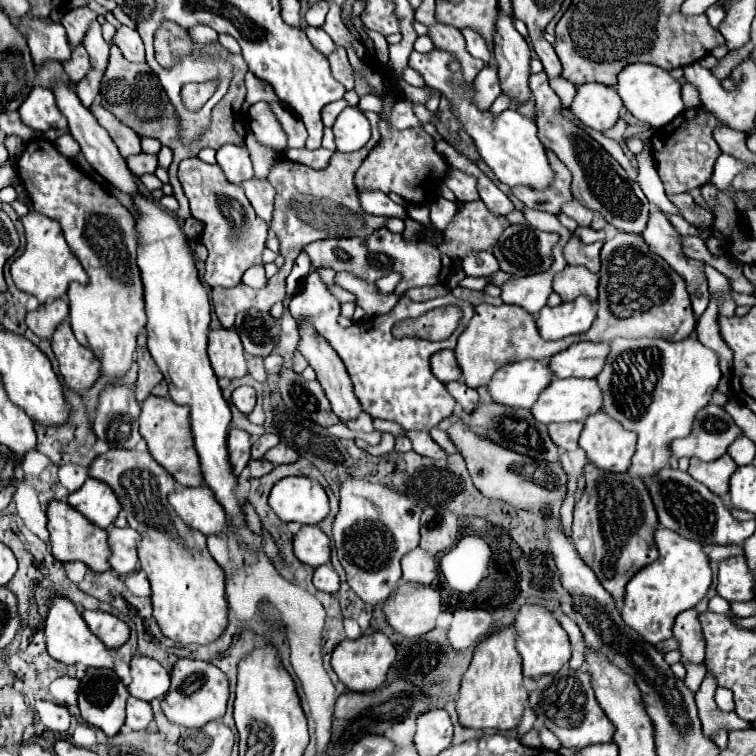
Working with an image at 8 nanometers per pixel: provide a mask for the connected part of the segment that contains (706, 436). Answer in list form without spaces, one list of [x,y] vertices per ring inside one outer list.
[[[708,404],[698,412],[692,434],[682,440],[674,440],[670,450],[674,458],[698,456],[704,462],[712,462],[724,456],[728,446],[740,436],[742,430],[736,426],[732,416],[724,408]]]

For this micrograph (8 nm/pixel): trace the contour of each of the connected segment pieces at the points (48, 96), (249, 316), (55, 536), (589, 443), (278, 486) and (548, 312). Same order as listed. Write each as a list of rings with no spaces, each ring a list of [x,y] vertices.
[[[40,86],[32,88],[32,92],[22,102],[18,112],[22,122],[38,132],[46,132],[50,128],[56,128],[56,130],[68,128],[64,114],[56,106],[52,90],[48,88],[40,88]]]
[[[256,308],[248,312],[240,312],[236,316],[236,330],[244,344],[244,350],[266,358],[278,344],[280,326],[268,312],[260,312]]]
[[[48,502],[46,508],[48,516],[48,532],[50,532],[50,550],[56,560],[60,562],[70,562],[70,560],[80,560],[94,572],[104,572],[110,568],[108,558],[110,558],[110,546],[106,542],[108,532],[94,526],[90,520],[84,520],[78,510],[70,508],[66,502]]]
[[[596,412],[584,422],[580,446],[588,460],[608,472],[626,472],[636,448],[636,434],[610,418],[606,412]]]
[[[304,476],[278,480],[270,490],[268,504],[282,522],[318,524],[330,512],[328,496],[320,482]]]
[[[580,296],[574,302],[562,302],[556,308],[544,306],[536,316],[538,334],[544,340],[560,340],[570,334],[582,334],[596,320],[596,308],[598,306],[586,296]]]

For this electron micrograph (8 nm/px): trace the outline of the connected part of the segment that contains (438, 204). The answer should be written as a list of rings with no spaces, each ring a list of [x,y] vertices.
[[[436,198],[430,202],[430,220],[434,222],[434,228],[438,232],[442,232],[448,226],[454,210],[456,210],[456,204],[448,202],[446,198]]]

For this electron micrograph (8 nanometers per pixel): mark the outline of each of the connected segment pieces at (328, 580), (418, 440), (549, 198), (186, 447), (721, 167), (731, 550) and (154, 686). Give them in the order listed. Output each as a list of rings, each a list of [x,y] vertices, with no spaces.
[[[324,564],[314,570],[314,586],[328,594],[334,594],[340,588],[340,578],[332,568],[332,564]]]
[[[420,430],[420,432],[404,432],[410,442],[412,442],[412,450],[418,452],[420,456],[428,456],[428,458],[434,458],[434,460],[444,460],[446,458],[446,452],[430,438],[430,434],[426,430]]]
[[[548,152],[548,158],[550,158],[550,164],[552,164],[552,168],[556,172],[554,184],[544,192],[520,186],[520,188],[512,188],[512,194],[528,208],[542,210],[542,212],[558,216],[562,204],[572,200],[572,194],[570,194],[570,172],[566,170],[566,166],[560,160],[556,160],[556,156],[552,152]]]
[[[148,396],[142,402],[140,414],[140,434],[148,444],[150,454],[162,468],[166,468],[180,486],[200,486],[200,460],[196,448],[192,448],[192,430],[188,428],[188,408],[174,404],[170,398]]]
[[[722,154],[722,156],[716,160],[714,174],[712,174],[712,184],[714,184],[716,188],[720,188],[720,190],[726,190],[726,188],[730,186],[732,178],[734,178],[740,170],[744,170],[744,168],[748,168],[748,166],[750,166],[750,164],[744,164],[744,162],[740,162],[740,160],[732,158],[732,156]]]
[[[704,546],[704,554],[712,560],[712,562],[720,562],[728,556],[736,556],[736,554],[744,554],[742,546]]]
[[[138,654],[130,660],[130,670],[132,670],[132,684],[128,686],[130,696],[150,702],[154,698],[162,698],[168,692],[170,674],[154,658]]]

